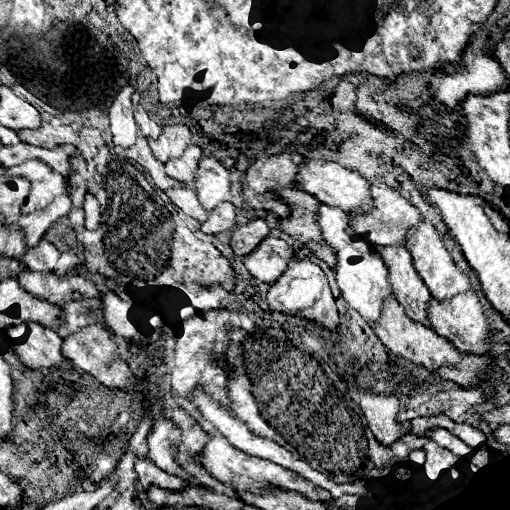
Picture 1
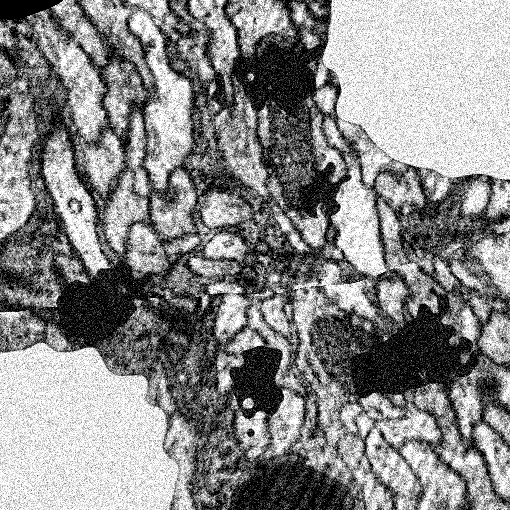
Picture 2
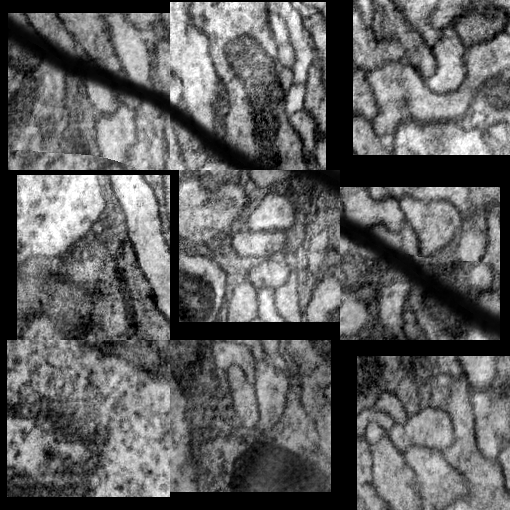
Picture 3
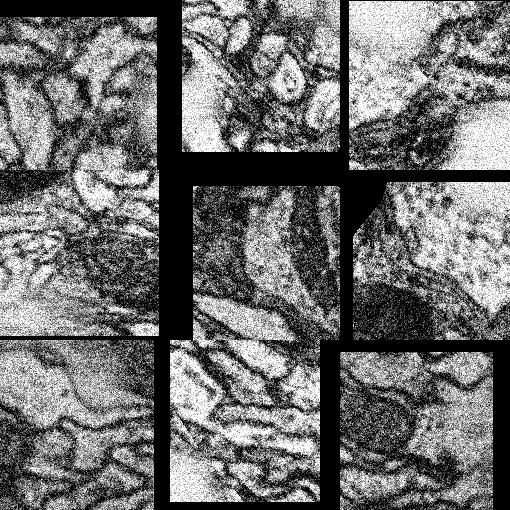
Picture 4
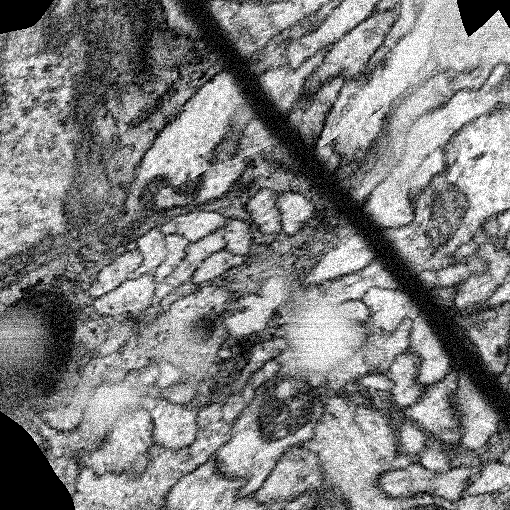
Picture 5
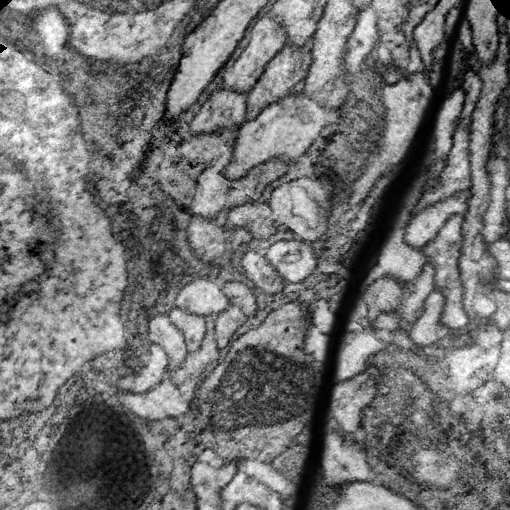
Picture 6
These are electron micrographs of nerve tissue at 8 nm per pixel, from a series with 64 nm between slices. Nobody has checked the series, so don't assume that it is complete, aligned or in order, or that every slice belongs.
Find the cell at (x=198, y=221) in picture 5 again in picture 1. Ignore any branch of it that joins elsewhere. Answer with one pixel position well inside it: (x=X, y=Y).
(x=210, y=181)

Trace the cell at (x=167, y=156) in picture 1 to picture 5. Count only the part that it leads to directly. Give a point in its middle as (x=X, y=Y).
(x=151, y=245)

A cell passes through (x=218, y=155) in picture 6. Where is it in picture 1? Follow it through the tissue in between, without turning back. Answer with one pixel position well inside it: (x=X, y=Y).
(x=330, y=182)

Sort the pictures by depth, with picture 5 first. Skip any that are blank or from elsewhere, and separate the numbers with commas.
5, 3, 2, 4, 6, 1

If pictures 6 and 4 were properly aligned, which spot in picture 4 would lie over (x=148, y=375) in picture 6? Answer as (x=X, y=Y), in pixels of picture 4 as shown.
(x=111, y=176)

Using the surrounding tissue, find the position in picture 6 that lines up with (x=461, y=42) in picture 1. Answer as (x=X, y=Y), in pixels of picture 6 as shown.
(x=18, y=42)

